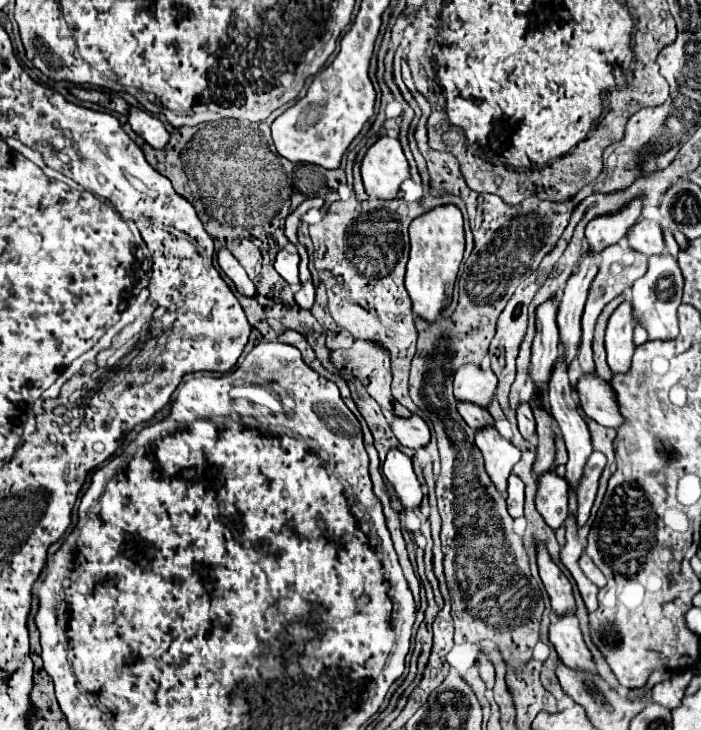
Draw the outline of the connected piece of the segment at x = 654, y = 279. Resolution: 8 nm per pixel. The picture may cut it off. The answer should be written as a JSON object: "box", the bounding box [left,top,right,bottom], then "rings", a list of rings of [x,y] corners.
{"box":[631,254,683,340],"rings":[[[663,254],[663,258],[649,258],[649,270],[631,288],[631,308],[633,318],[643,324],[649,338],[647,340],[673,340],[679,334],[677,308],[683,296],[683,276],[675,258]]]}

